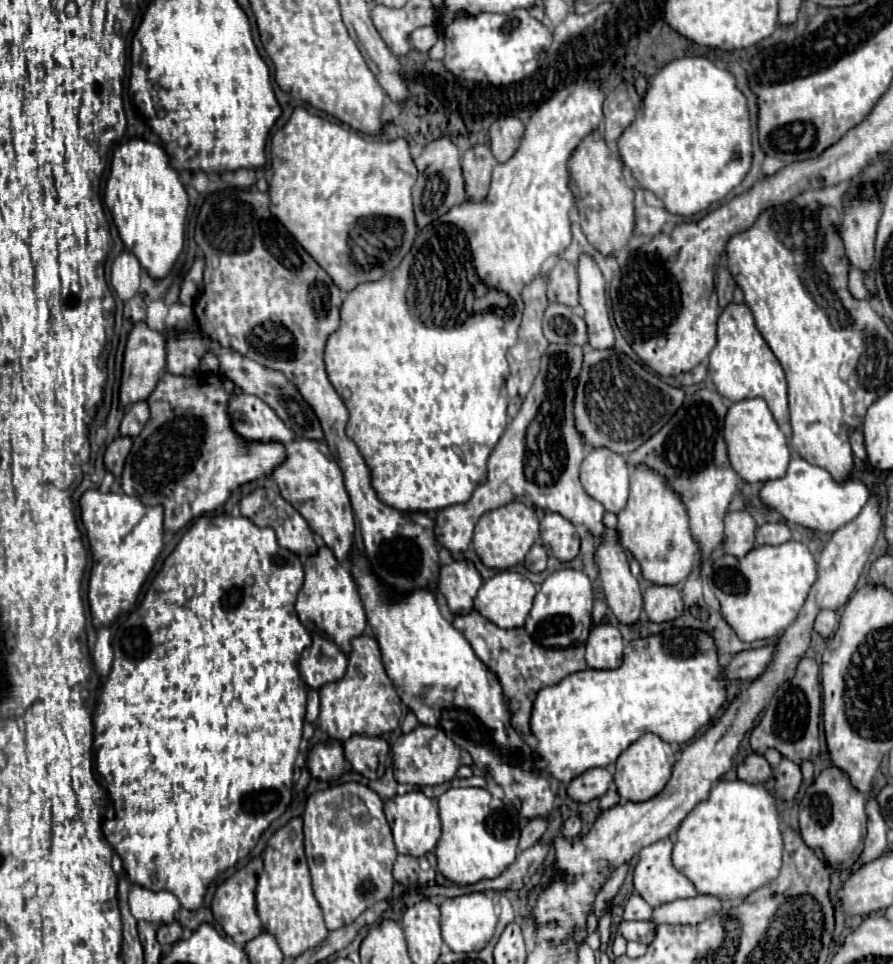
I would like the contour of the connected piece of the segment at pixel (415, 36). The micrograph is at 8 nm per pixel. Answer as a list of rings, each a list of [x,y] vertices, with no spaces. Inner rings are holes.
[[[420,27],[420,29],[416,29],[412,35],[410,35],[410,39],[412,39],[412,47],[416,49],[416,51],[420,51],[420,53],[428,53],[428,49],[436,43],[436,29],[434,27]]]

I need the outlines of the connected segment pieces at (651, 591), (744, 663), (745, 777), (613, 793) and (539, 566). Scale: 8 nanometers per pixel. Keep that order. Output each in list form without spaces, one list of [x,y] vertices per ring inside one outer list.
[[[648,585],[642,593],[642,599],[644,599],[644,611],[652,623],[672,621],[680,617],[684,609],[682,595],[676,587]]]
[[[772,641],[766,647],[760,649],[750,649],[750,651],[742,651],[738,653],[730,665],[726,667],[726,677],[728,679],[756,679],[760,677],[768,665],[774,659],[774,651],[776,651],[776,641]]]
[[[750,753],[744,759],[744,763],[738,765],[738,779],[746,783],[764,783],[770,775],[772,775],[772,769],[768,761],[758,753]]]
[[[612,785],[612,787],[600,797],[600,809],[602,809],[602,811],[604,811],[604,809],[610,809],[610,807],[614,807],[618,801],[620,801],[618,791],[616,791],[616,787]]]
[[[536,543],[536,545],[528,551],[524,565],[526,565],[528,571],[532,571],[532,573],[540,573],[540,571],[546,569],[546,561],[548,561],[548,553],[546,553],[544,545]]]

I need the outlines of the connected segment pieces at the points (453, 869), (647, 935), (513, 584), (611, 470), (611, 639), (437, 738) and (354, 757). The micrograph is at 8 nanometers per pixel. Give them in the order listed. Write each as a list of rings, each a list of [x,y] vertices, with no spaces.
[[[482,787],[448,789],[438,797],[442,835],[436,845],[438,871],[456,885],[472,885],[480,879],[498,877],[516,859],[520,839],[518,819],[508,805],[494,799]]]
[[[622,921],[618,931],[628,939],[628,941],[646,941],[646,945],[654,939],[656,925],[652,921]]]
[[[500,571],[482,583],[474,609],[502,629],[522,627],[534,595],[536,589],[530,579],[516,571]]]
[[[606,447],[590,449],[580,467],[580,481],[586,493],[612,513],[618,513],[628,501],[628,477],[626,457]]]
[[[600,623],[586,641],[586,663],[590,669],[618,669],[622,663],[622,635],[616,625]]]
[[[418,725],[414,731],[400,735],[392,745],[394,755],[394,779],[402,785],[442,785],[452,781],[460,767],[460,749],[444,731],[428,725]]]
[[[352,735],[344,743],[346,759],[350,761],[352,769],[362,773],[366,779],[380,777],[380,761],[382,755],[388,757],[388,743],[382,737],[368,737],[368,735]]]

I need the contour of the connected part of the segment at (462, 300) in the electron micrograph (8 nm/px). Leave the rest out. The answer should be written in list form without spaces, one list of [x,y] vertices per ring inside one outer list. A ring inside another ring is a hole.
[[[592,81],[584,83],[574,83],[566,89],[562,89],[558,95],[554,95],[550,101],[540,105],[536,113],[530,117],[526,129],[524,129],[524,139],[520,139],[520,147],[514,151],[512,159],[506,163],[498,163],[492,173],[492,185],[484,201],[472,201],[466,199],[460,207],[452,207],[452,211],[444,213],[440,219],[434,221],[434,225],[424,227],[408,255],[404,255],[400,267],[396,271],[390,271],[384,275],[384,279],[378,279],[376,283],[360,283],[360,287],[354,287],[340,309],[340,327],[328,337],[326,349],[324,349],[324,361],[326,361],[326,371],[330,377],[330,383],[334,385],[336,393],[342,397],[344,405],[350,411],[350,419],[346,425],[346,435],[358,445],[366,465],[372,469],[372,487],[376,489],[378,497],[398,509],[398,511],[438,511],[448,505],[456,503],[466,503],[474,489],[486,479],[486,463],[496,447],[498,439],[504,433],[508,415],[506,415],[506,405],[508,405],[508,393],[506,393],[506,379],[508,379],[508,361],[506,361],[506,351],[516,345],[518,341],[518,327],[522,321],[522,311],[524,303],[520,299],[522,289],[532,283],[542,271],[542,263],[552,257],[552,255],[562,255],[564,249],[572,241],[570,233],[570,209],[574,207],[574,195],[568,189],[568,157],[572,151],[578,147],[578,143],[596,127],[600,127],[602,121],[602,103],[604,103],[606,93],[600,89],[600,85]],[[472,271],[474,275],[488,287],[506,293],[508,297],[492,297],[490,305],[486,311],[474,311],[476,301],[472,297]]]

